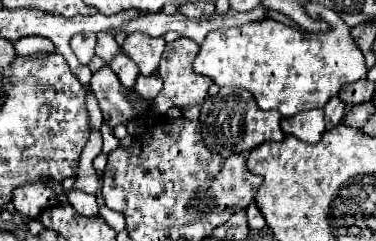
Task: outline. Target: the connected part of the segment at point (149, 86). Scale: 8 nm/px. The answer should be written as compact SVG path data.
M153 73L153 75L149 75L149 77L139 75L139 77L137 77L137 83L135 83L135 87L133 87L133 89L135 89L135 93L137 93L137 95L141 95L143 99L153 101L153 99L159 95L161 87L163 87L161 77L159 77L157 73Z

